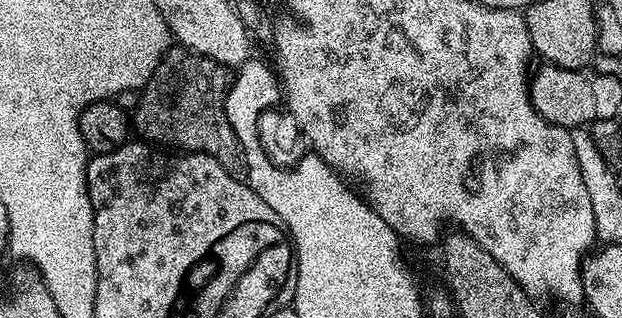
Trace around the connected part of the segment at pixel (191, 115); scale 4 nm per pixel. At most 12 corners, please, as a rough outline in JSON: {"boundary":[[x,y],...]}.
{"boundary":[[169,49],[143,86],[135,133],[209,154],[243,179],[224,111],[229,67]]}

